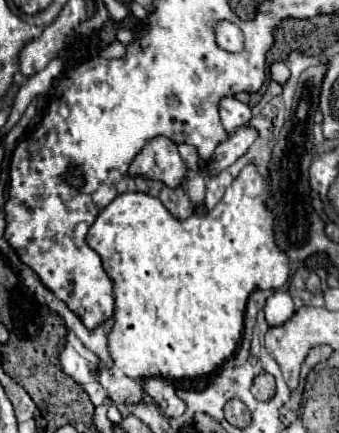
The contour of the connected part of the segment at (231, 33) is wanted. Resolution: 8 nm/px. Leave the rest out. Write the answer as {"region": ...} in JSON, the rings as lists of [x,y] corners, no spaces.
{"region":[[[218,22],[214,26],[214,34],[216,34],[216,44],[222,48],[222,50],[228,50],[228,52],[240,52],[244,48],[244,36],[242,36],[242,30],[232,24],[232,22]]]}

